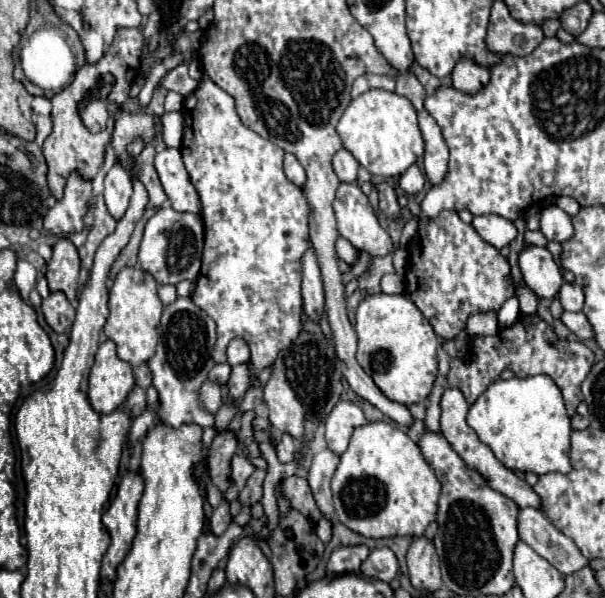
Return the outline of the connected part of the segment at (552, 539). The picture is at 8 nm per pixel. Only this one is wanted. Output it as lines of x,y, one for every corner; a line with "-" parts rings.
521,507
517,521
521,541
533,547
559,573
571,575
589,565
589,561
581,555
577,545
569,537
559,533
539,509

